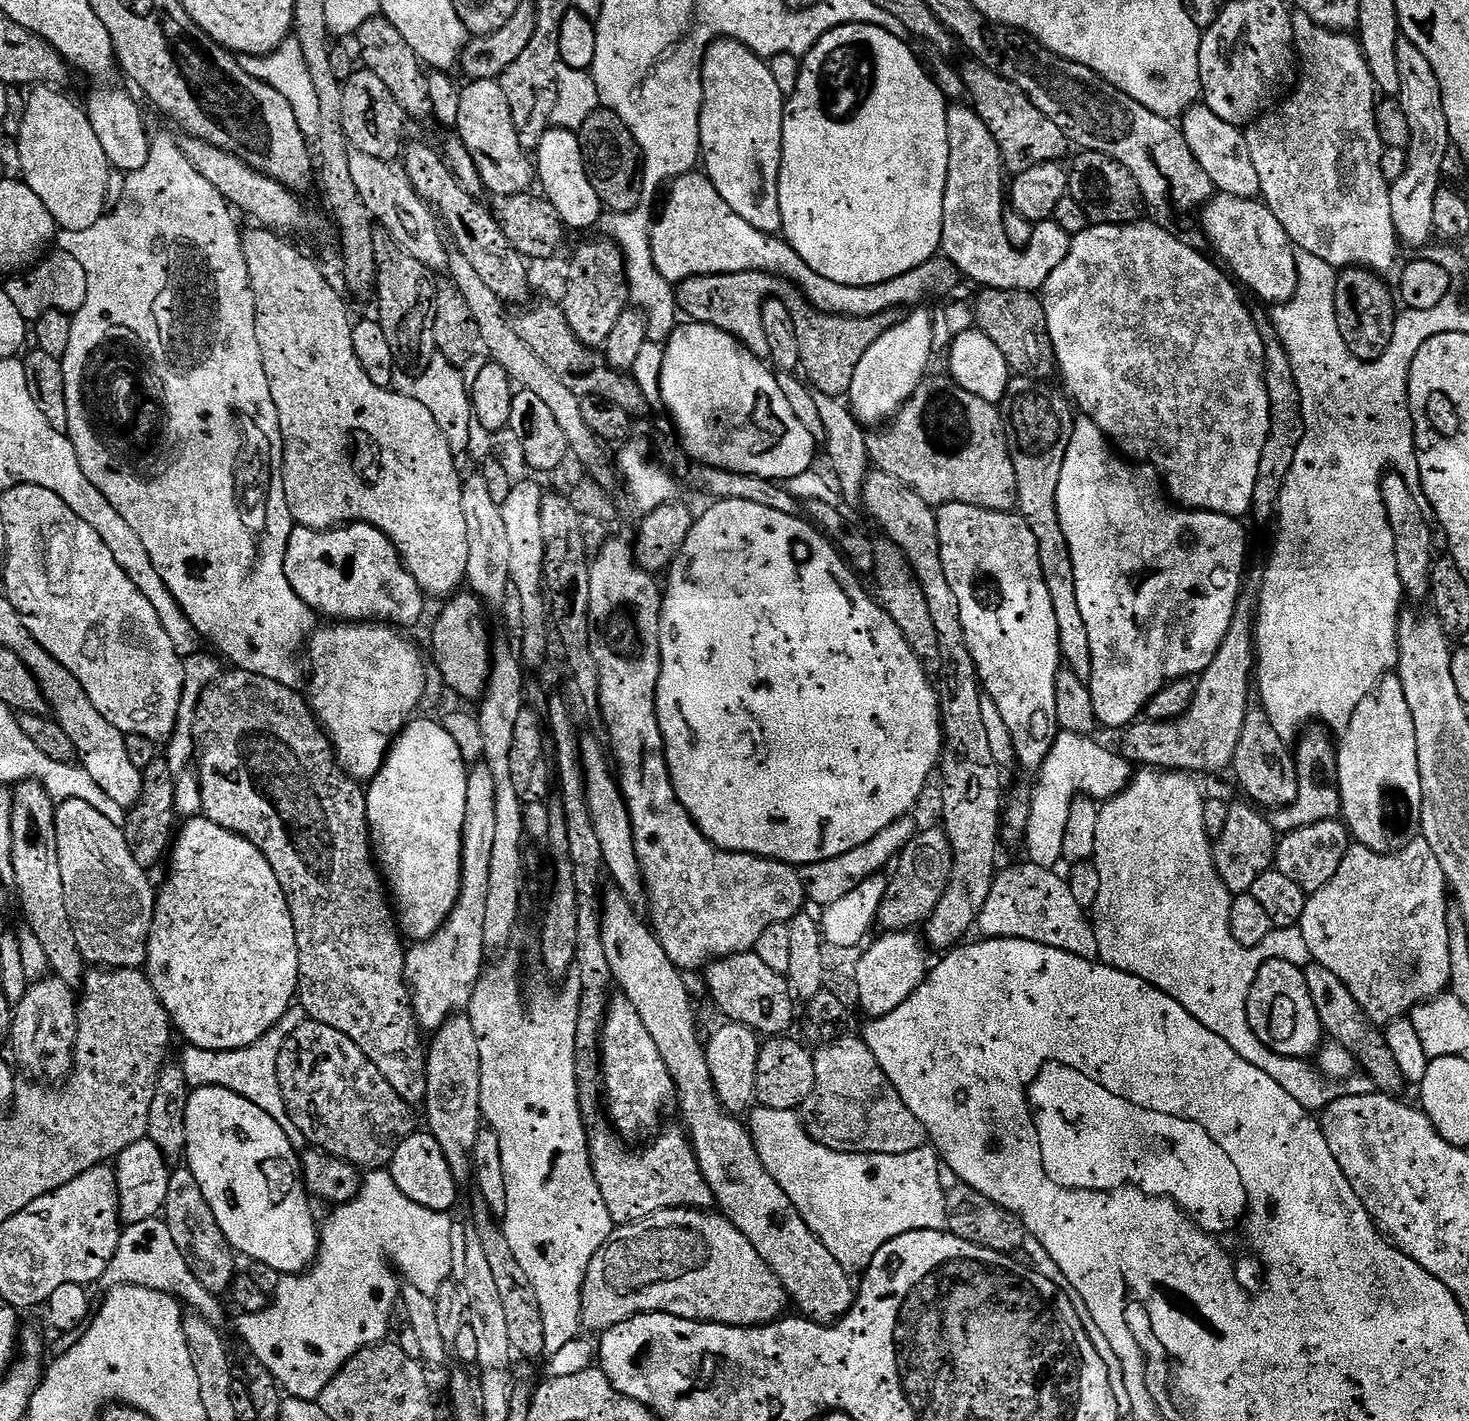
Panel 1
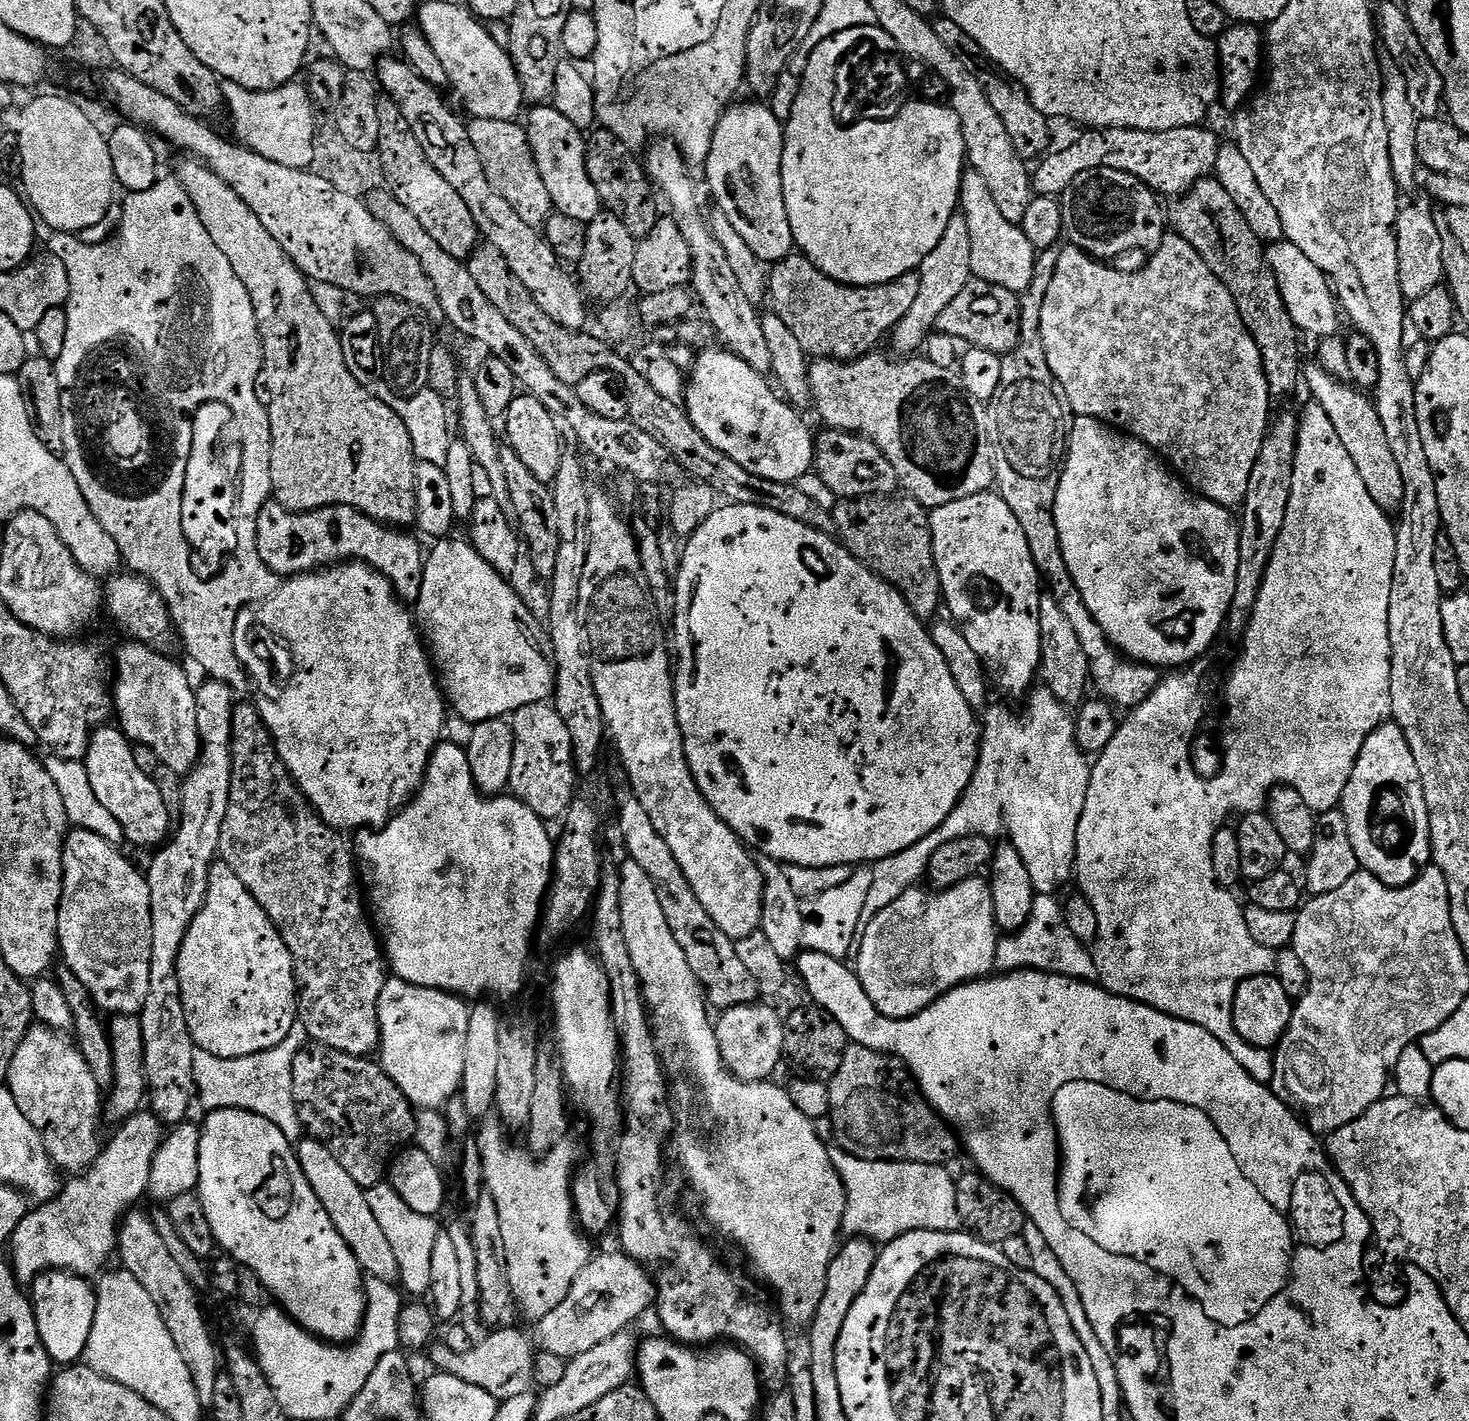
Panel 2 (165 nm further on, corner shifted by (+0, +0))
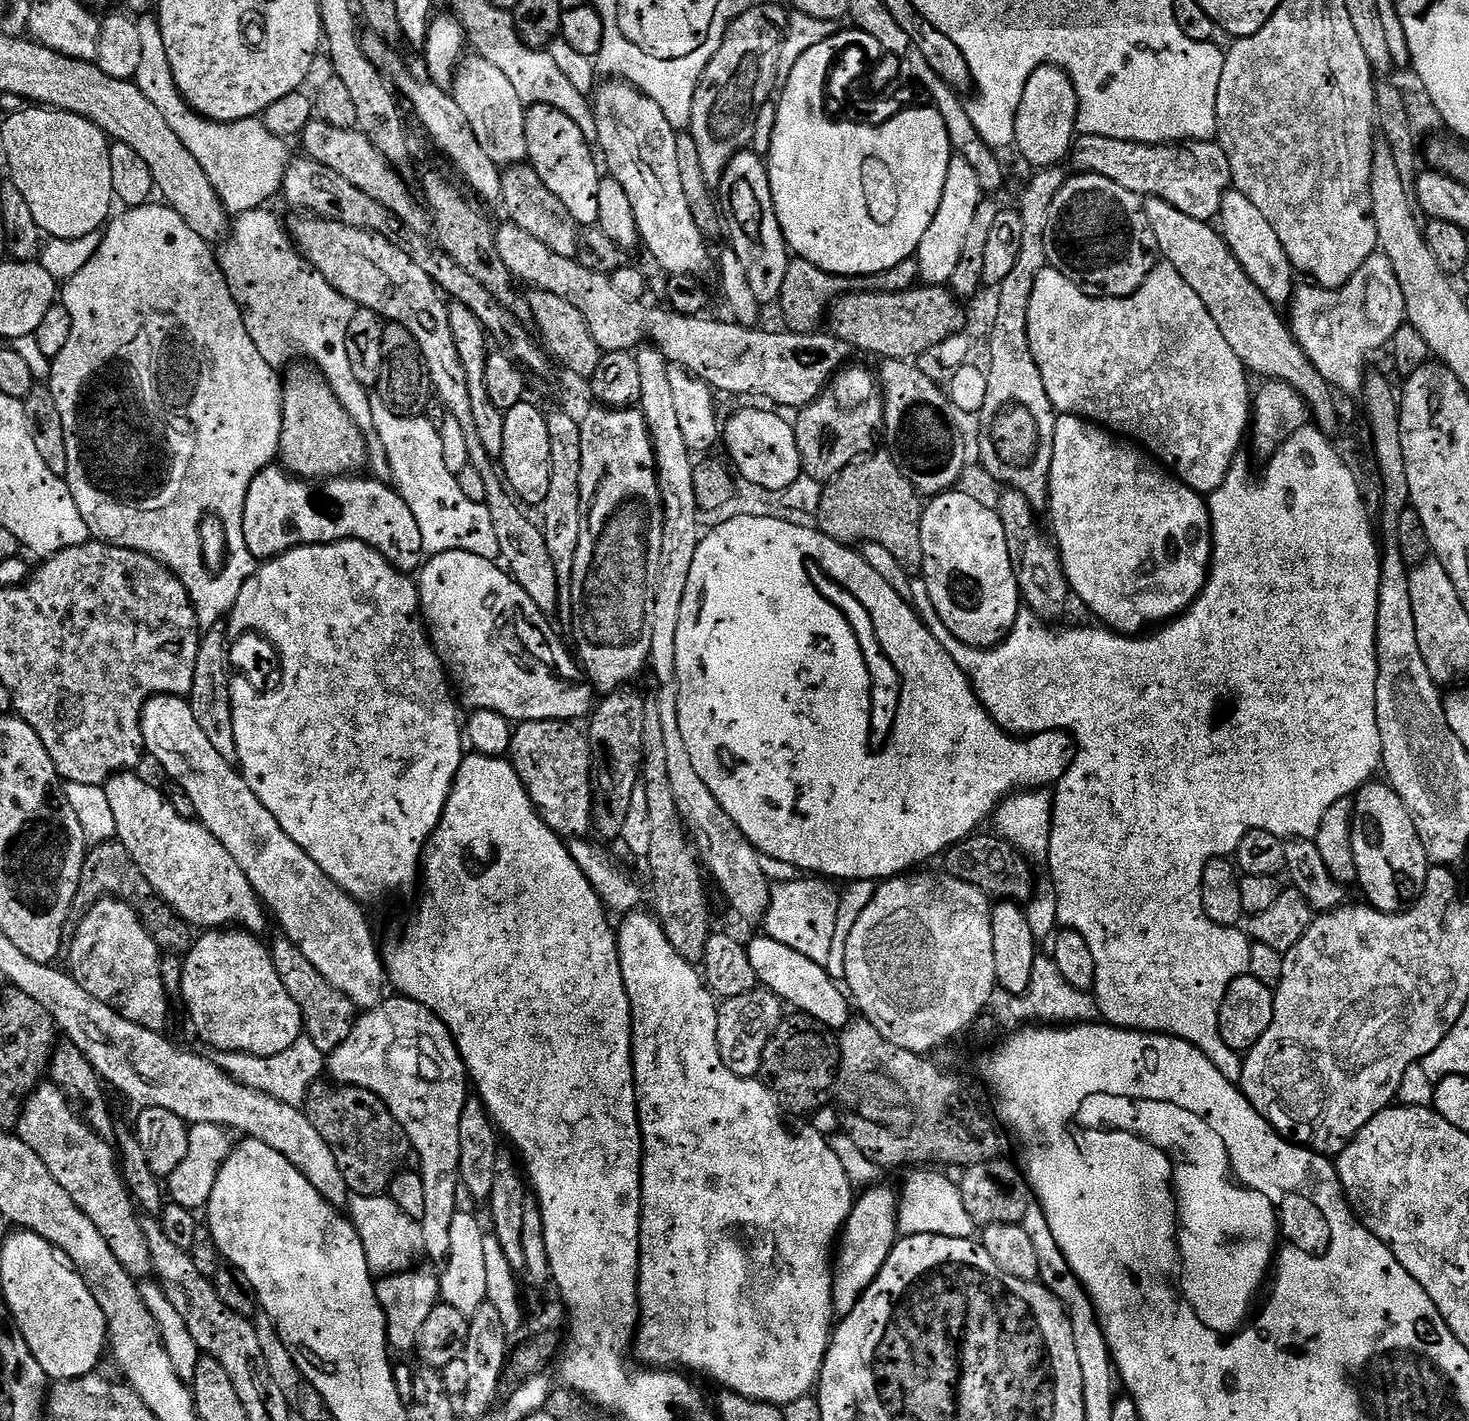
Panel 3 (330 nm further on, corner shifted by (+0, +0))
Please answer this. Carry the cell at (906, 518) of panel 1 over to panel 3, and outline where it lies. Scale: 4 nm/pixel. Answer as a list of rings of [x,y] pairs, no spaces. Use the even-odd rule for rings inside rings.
[[[845,366],[832,377],[829,384],[817,400],[810,402],[805,408],[799,409],[797,420],[794,420],[796,441],[800,451],[800,466],[803,475],[821,482],[827,482],[838,475],[843,468],[856,463],[877,447],[876,427],[879,429],[884,422],[884,393],[877,373],[868,368],[852,368]]]

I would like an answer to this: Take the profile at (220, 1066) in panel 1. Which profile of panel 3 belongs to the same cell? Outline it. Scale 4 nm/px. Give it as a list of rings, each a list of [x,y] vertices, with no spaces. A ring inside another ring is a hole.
[[[307,1034],[300,1035],[292,1046],[273,1056],[250,1056],[243,1052],[213,1051],[210,1059],[222,1071],[235,1076],[240,1083],[248,1085],[249,1088],[257,1088],[259,1092],[264,1092],[275,1100],[281,1100],[299,1109],[305,1107],[313,1091],[312,1083],[326,1068],[325,1053],[320,1052],[318,1046],[314,1046],[314,1042]]]

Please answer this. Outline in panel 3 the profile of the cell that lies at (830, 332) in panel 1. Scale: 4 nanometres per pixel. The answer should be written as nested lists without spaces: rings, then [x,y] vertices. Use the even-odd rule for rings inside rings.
[[[799,258],[789,259],[786,266],[786,279],[782,281],[782,290],[780,291],[780,299],[778,301],[778,309],[784,315],[787,331],[789,332],[815,332],[821,327],[820,323],[825,323],[826,317],[829,315],[832,303],[839,296],[849,292],[905,292],[907,288],[917,287],[920,280],[920,271],[918,270],[918,262],[913,258],[898,262],[898,266],[890,266],[890,270],[879,272],[878,274],[866,274],[865,276],[835,276],[833,272],[822,270],[818,266],[814,266],[814,262],[809,260],[801,260]]]

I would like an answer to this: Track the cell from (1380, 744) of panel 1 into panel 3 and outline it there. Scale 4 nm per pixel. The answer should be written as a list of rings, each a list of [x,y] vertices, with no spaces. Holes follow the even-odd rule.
[[[1376,783],[1365,784],[1354,796],[1352,845],[1356,879],[1373,907],[1382,912],[1398,912],[1420,899],[1430,861],[1412,811],[1390,783]]]

